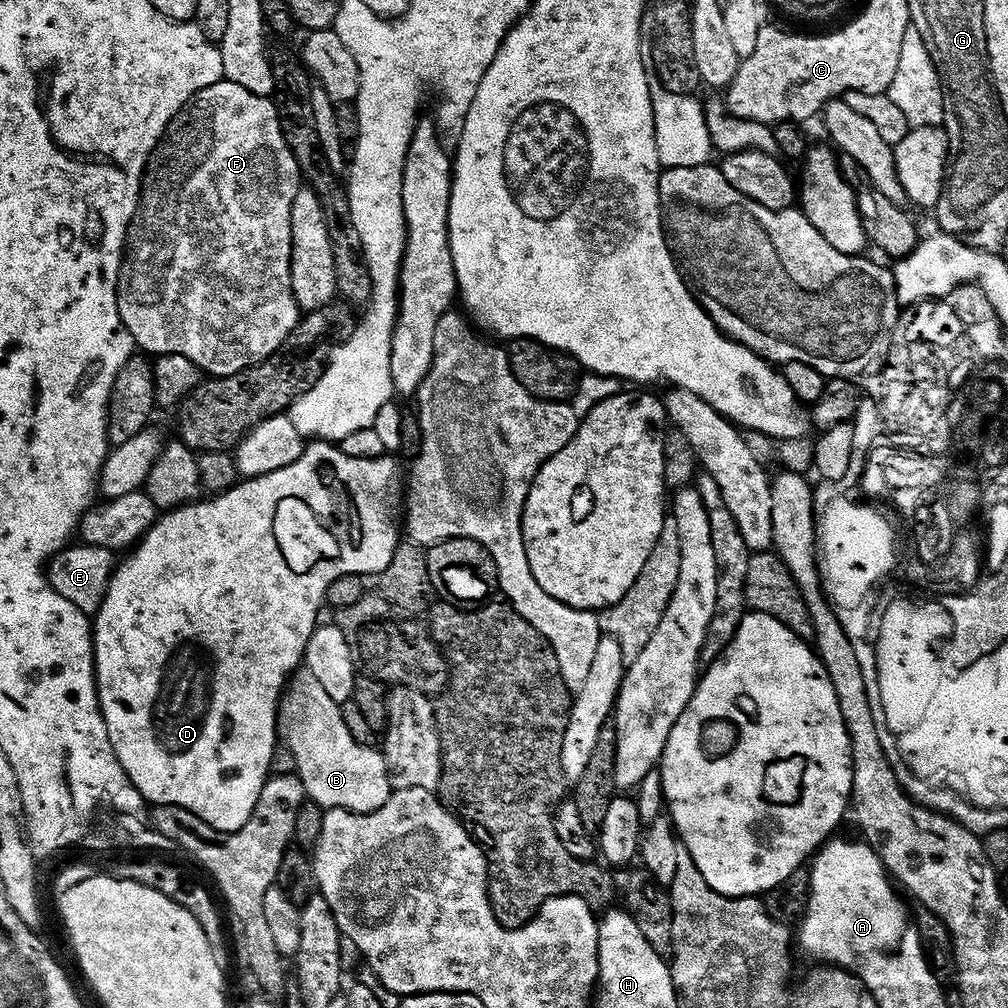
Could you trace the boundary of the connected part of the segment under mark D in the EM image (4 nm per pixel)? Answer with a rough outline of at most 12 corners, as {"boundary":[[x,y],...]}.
{"boundary":[[312,442],[161,515],[94,617],[152,806],[250,822],[396,458]]}

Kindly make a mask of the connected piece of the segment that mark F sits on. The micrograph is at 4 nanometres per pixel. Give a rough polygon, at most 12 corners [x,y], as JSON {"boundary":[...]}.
{"boundary":[[225,79],[148,161],[120,313],[152,358],[267,364],[302,313],[300,167]]}

